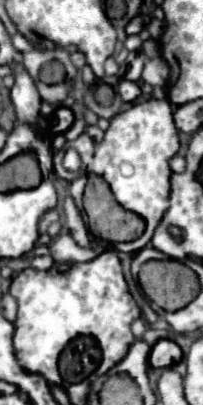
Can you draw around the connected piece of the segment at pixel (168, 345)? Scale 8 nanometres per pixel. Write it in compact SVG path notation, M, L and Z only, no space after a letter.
M162 339L152 347L148 361L154 369L168 369L174 367L180 359L182 359L182 349L174 341Z

